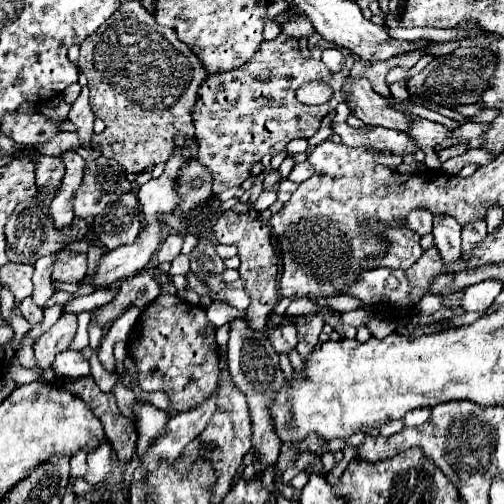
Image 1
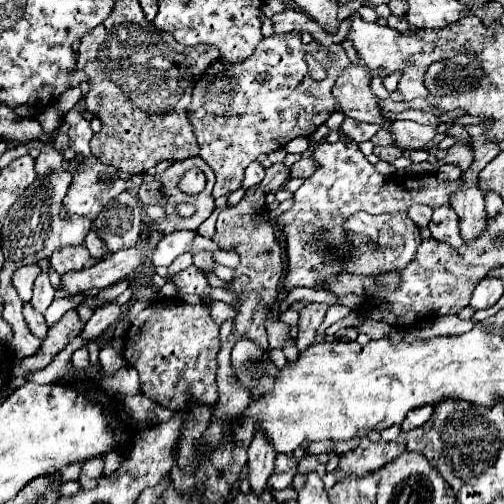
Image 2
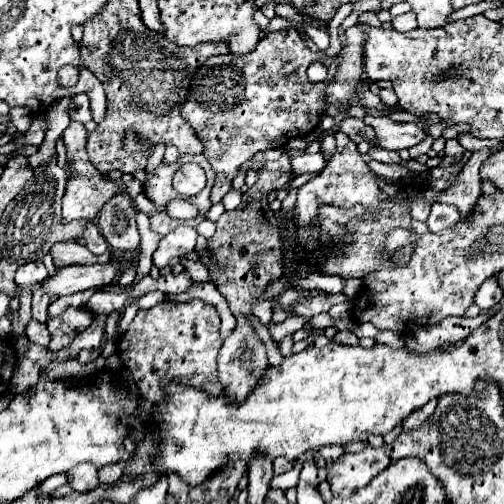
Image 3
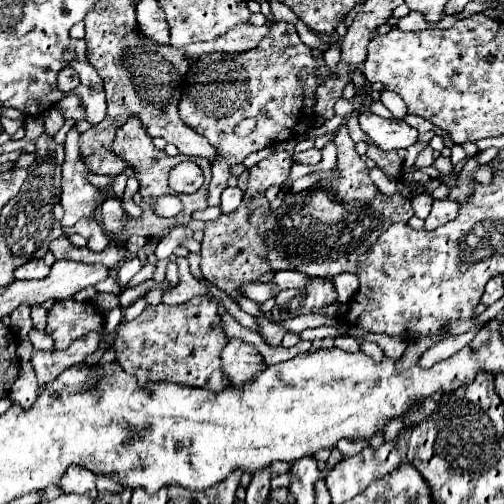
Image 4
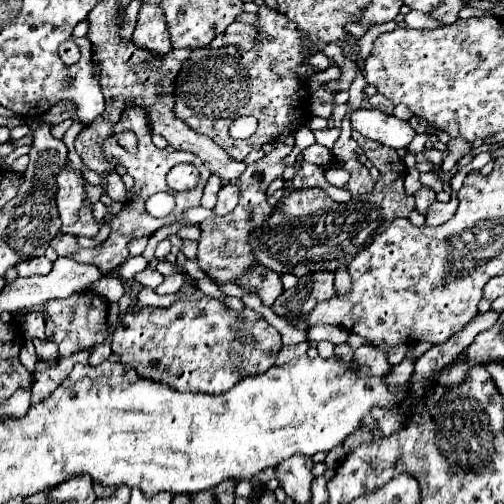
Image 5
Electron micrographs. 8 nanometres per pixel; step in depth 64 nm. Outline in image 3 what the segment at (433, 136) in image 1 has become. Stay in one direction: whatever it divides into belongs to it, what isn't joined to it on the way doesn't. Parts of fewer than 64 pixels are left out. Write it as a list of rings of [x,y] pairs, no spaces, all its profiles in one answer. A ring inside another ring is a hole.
[[[366,116],[364,122],[366,122],[366,126],[374,128],[376,146],[380,146],[380,148],[388,148],[388,150],[412,148],[420,140],[426,138],[426,132],[422,128],[418,128],[416,124],[392,122],[390,118],[384,118],[384,116]]]

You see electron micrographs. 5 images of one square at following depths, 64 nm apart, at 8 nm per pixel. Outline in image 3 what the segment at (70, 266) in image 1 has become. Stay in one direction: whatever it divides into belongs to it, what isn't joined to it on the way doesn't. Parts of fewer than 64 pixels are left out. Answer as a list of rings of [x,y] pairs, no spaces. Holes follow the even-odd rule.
[[[56,242],[50,250],[54,258],[54,266],[70,266],[70,264],[96,264],[110,262],[112,254],[104,252],[102,256],[94,256],[86,246],[76,242]]]

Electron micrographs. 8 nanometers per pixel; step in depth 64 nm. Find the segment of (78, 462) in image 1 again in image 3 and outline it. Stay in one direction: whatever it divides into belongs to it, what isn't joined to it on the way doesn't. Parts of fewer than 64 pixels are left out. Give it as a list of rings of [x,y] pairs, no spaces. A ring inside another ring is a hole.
[[[66,473],[51,476],[39,485],[37,495],[40,497],[45,494],[52,494],[57,488],[67,483],[68,476]]]

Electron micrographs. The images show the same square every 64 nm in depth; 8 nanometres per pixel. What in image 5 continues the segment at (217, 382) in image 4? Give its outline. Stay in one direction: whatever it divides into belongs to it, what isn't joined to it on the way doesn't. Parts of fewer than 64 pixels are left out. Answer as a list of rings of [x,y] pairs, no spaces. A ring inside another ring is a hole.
[[[198,288],[188,298],[178,298],[168,308],[142,308],[138,312],[128,310],[116,330],[112,332],[112,352],[120,356],[122,364],[128,364],[136,370],[138,376],[166,384],[180,392],[204,392],[204,394],[224,394],[228,388],[238,384],[244,376],[266,372],[274,366],[276,352],[282,350],[280,332],[270,326],[258,312],[244,308],[242,312],[230,312],[220,300],[202,294]],[[238,334],[248,334],[252,338],[250,344],[238,340]],[[236,352],[242,360],[230,360],[230,354]]]

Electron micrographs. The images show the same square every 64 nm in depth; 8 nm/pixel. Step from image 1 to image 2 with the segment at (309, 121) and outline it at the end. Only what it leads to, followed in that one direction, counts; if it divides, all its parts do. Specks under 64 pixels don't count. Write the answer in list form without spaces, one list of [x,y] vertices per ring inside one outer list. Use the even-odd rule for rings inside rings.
[[[298,32],[272,34],[262,38],[248,60],[240,64],[224,64],[224,60],[216,60],[208,66],[206,76],[202,74],[196,82],[192,102],[188,106],[188,120],[200,144],[200,158],[206,160],[216,174],[212,190],[214,198],[238,190],[242,186],[246,166],[260,154],[278,150],[292,138],[310,136],[334,112],[336,100],[332,98],[332,86],[348,58],[342,50],[338,60],[330,60],[328,78],[314,82],[304,62],[306,52],[328,56],[328,48],[320,48],[314,42],[312,46],[306,46]],[[214,104],[218,106],[216,120]]]

